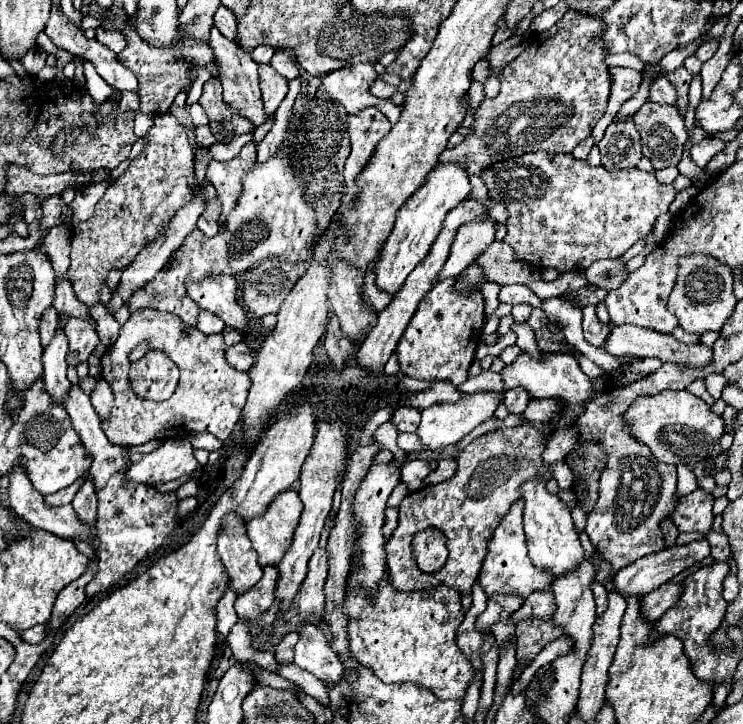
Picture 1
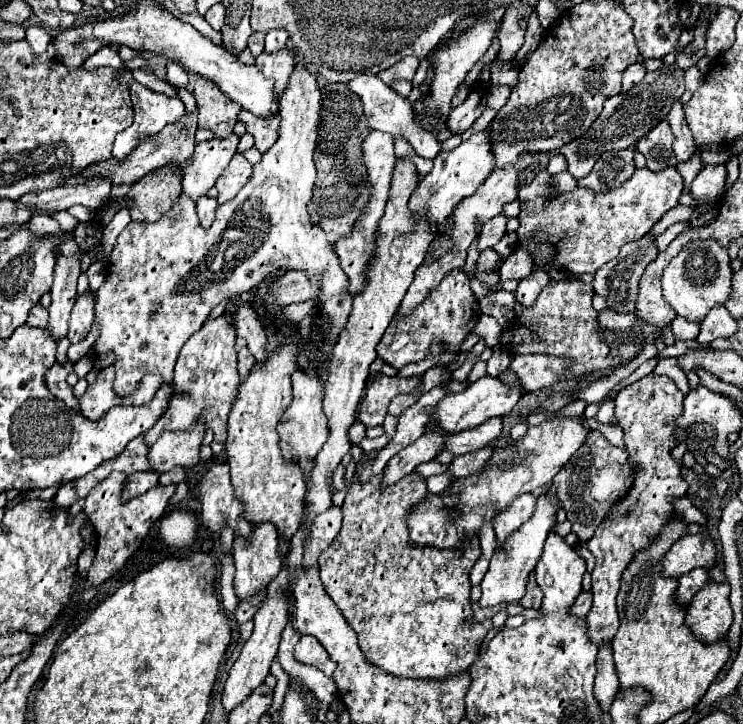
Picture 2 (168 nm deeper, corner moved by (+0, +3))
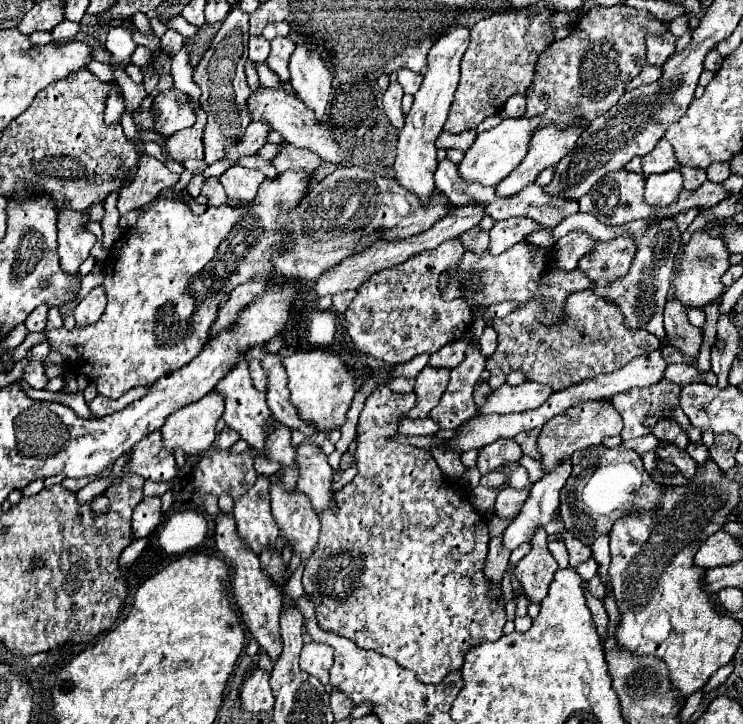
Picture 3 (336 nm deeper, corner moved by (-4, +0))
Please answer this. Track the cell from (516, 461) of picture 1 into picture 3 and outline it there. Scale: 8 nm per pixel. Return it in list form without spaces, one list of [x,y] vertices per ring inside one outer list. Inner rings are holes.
[[[586,400],[586,402],[576,404],[574,408],[568,408],[566,412],[548,420],[538,438],[544,470],[550,472],[550,468],[554,468],[562,456],[574,454],[576,450],[588,448],[592,444],[602,444],[604,438],[618,436],[620,430],[622,430],[622,418],[614,410],[612,400]]]

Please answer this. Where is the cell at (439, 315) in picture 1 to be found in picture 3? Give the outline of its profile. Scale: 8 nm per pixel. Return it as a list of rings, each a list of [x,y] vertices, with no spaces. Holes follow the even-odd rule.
[[[449,240],[437,248],[412,256],[398,268],[388,268],[366,280],[344,314],[346,330],[356,348],[376,360],[396,366],[422,352],[434,354],[448,342],[460,340],[472,326],[470,308],[462,298],[452,302],[442,300],[438,281],[444,270],[460,264],[464,250],[460,240]]]

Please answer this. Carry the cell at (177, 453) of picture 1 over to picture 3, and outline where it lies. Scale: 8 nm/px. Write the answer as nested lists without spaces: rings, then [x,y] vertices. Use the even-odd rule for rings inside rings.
[[[210,392],[202,400],[180,408],[170,414],[162,432],[162,442],[166,448],[182,448],[188,454],[200,454],[216,438],[216,422],[224,412],[224,396],[220,392]]]

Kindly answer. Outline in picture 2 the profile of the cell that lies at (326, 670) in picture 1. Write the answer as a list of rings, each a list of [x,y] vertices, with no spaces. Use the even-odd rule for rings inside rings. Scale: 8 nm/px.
[[[302,635],[298,645],[296,645],[296,653],[294,657],[300,661],[300,663],[308,663],[308,665],[314,665],[318,667],[320,671],[324,671],[324,675],[332,675],[334,669],[336,669],[336,663],[330,659],[330,655],[326,653],[326,649],[320,645],[320,641],[312,635]]]

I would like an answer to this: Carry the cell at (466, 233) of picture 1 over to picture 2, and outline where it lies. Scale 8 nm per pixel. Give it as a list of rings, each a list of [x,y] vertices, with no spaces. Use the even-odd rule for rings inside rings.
[[[504,215],[492,217],[492,219],[480,229],[480,235],[478,235],[478,251],[484,251],[484,249],[488,249],[488,247],[494,247],[504,233],[506,233],[506,217],[504,217]]]

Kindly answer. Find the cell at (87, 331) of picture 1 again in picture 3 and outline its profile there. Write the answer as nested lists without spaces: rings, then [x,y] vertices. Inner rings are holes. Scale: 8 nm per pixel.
[[[96,286],[86,298],[80,300],[80,304],[74,308],[74,318],[76,326],[88,326],[94,324],[106,308],[106,294],[102,286]]]

